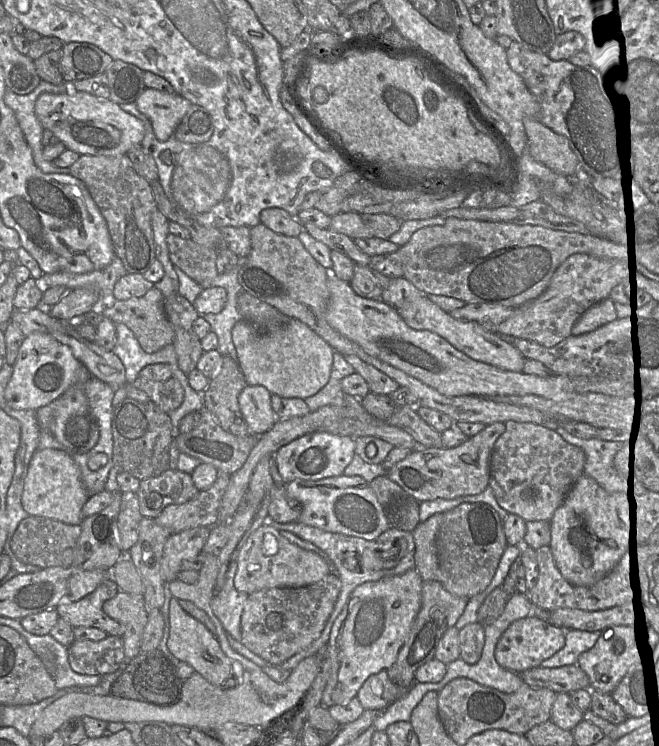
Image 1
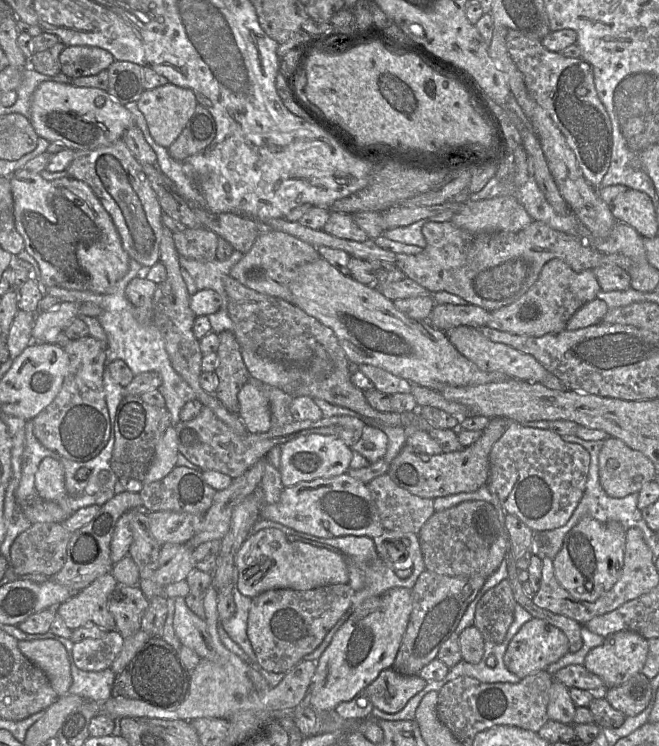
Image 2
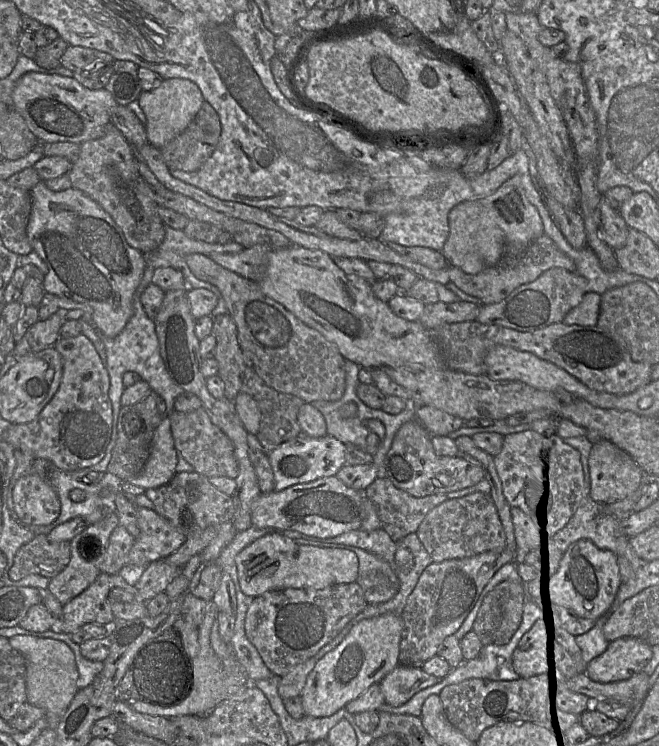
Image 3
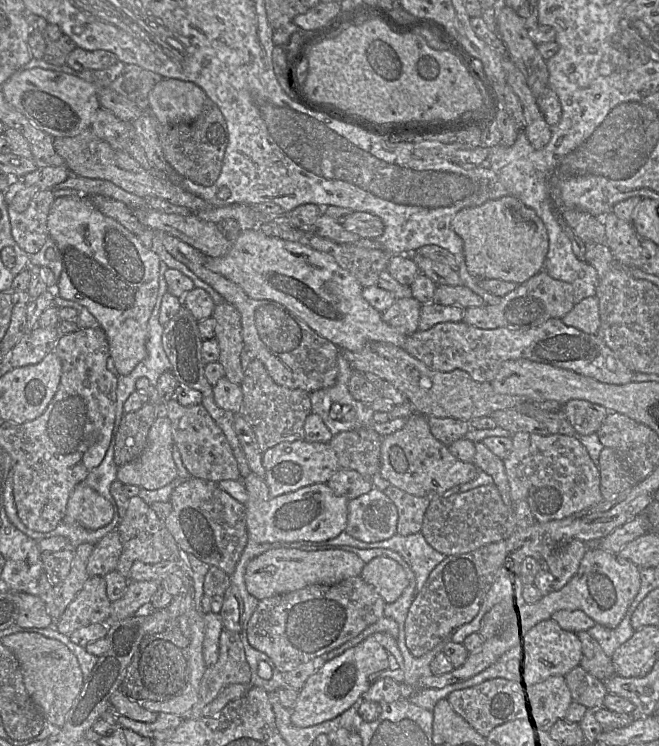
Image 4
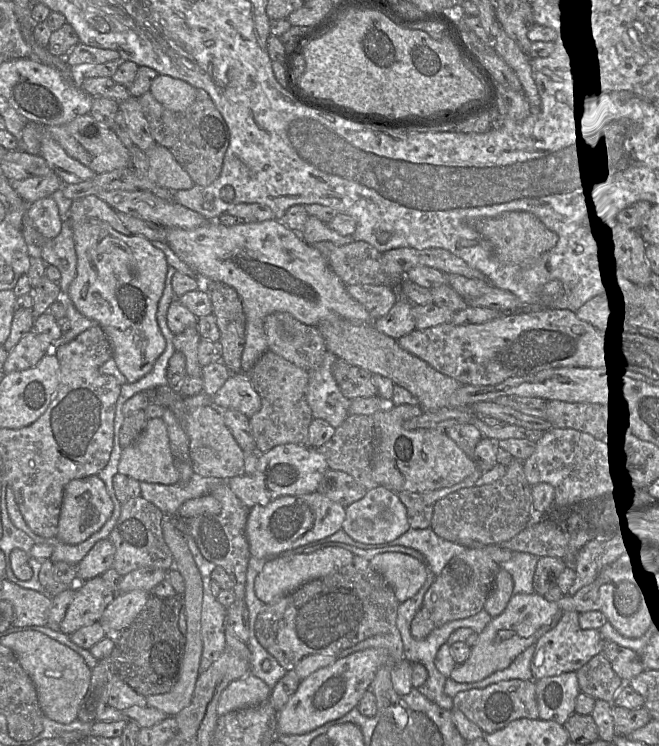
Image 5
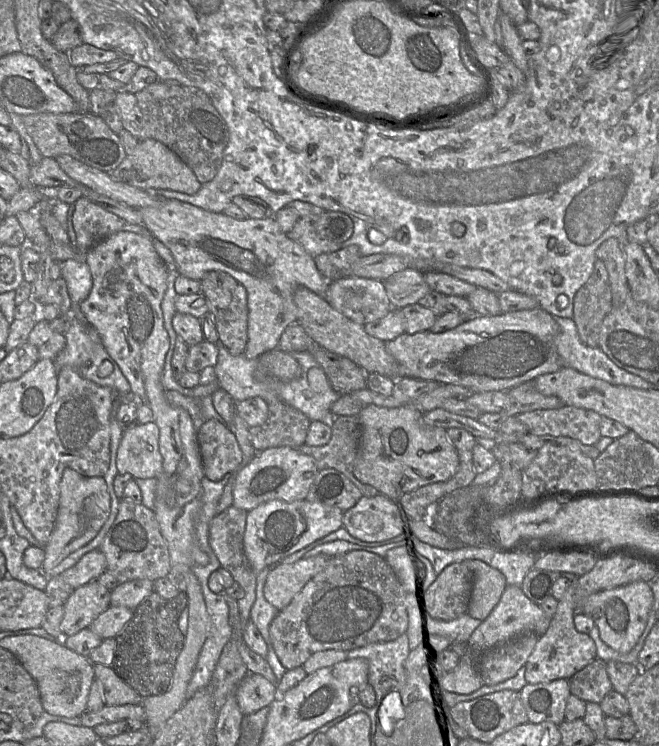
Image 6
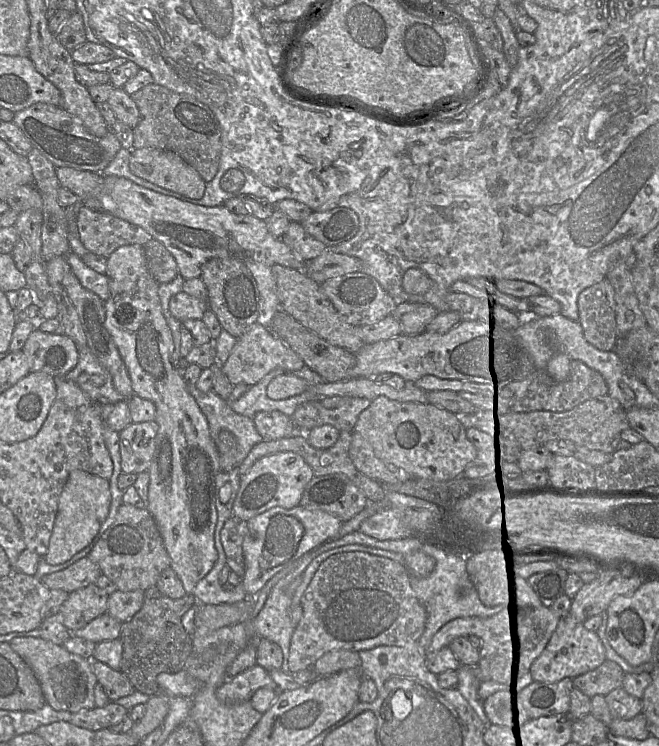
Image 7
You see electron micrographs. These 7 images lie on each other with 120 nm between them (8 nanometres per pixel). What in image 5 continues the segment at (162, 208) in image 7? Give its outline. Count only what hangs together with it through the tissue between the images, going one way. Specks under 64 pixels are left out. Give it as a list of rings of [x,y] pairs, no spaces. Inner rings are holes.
[[[280,220],[233,226],[209,221],[194,229],[165,230],[166,243],[197,278],[224,283],[238,293],[245,314],[245,345],[241,357],[244,373],[268,349],[263,324],[269,314],[287,312],[310,326],[317,326],[331,312],[349,321],[368,324],[373,321],[365,307],[349,295],[346,285],[330,269],[321,252]]]

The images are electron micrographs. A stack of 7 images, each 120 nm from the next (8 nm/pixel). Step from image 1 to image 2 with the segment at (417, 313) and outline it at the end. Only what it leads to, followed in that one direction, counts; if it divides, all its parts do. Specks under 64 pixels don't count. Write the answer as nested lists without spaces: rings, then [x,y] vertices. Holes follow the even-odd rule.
[[[458,326],[445,333],[457,351],[483,371],[503,373],[509,379],[536,383],[541,383],[550,374],[533,356],[522,353],[506,344],[493,342],[477,328]]]

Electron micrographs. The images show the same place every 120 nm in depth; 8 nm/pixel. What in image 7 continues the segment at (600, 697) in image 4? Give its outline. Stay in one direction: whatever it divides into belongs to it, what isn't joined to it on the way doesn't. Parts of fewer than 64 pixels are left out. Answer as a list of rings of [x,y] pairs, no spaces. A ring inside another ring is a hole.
[[[607,659],[599,667],[573,678],[574,687],[590,697],[606,695],[622,687],[625,674],[623,664]]]

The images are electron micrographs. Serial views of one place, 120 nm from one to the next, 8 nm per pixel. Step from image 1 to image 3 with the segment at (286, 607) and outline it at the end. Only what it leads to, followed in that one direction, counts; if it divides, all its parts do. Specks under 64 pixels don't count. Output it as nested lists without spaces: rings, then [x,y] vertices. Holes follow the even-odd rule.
[[[356,582],[330,586],[325,589],[273,590],[254,598],[246,614],[245,633],[273,675],[283,677],[296,665],[314,657],[367,606],[364,591]]]

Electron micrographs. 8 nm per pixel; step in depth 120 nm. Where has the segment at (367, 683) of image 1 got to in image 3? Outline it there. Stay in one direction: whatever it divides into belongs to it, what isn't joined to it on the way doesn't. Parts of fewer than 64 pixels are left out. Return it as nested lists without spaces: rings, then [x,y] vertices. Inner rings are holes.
[[[396,666],[380,682],[385,703],[401,706],[417,692],[437,684],[441,679],[418,667]]]

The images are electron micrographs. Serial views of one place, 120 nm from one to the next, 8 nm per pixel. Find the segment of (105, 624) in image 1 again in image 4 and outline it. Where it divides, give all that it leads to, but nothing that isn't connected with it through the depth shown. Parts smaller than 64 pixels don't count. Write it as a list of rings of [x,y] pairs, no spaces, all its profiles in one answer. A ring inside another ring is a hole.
[[[91,576],[67,606],[54,627],[60,633],[69,636],[81,627],[94,623],[108,623],[111,603],[106,594],[104,577]]]

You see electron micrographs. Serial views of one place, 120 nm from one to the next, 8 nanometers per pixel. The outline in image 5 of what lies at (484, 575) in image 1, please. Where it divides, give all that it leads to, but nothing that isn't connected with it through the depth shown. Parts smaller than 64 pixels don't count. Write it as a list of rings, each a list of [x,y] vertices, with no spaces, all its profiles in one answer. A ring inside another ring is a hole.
[[[510,459],[506,463],[505,474],[495,482],[461,489],[437,501],[433,508],[429,528],[438,537],[460,545],[469,544],[470,542],[494,545],[510,540],[531,523],[529,487],[531,486],[522,483],[521,462]]]

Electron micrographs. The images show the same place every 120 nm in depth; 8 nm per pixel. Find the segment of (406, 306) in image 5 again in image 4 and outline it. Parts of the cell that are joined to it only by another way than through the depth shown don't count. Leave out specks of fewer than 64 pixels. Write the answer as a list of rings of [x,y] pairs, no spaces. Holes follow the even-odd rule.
[[[414,297],[396,299],[382,319],[407,337],[418,331],[422,304]]]

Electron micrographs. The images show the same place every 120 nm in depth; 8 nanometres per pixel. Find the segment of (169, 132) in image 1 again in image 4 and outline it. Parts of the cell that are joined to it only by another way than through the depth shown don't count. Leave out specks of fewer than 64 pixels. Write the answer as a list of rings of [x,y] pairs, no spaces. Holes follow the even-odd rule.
[[[164,78],[153,87],[145,105],[161,124],[189,123],[201,113],[206,97],[193,82]]]

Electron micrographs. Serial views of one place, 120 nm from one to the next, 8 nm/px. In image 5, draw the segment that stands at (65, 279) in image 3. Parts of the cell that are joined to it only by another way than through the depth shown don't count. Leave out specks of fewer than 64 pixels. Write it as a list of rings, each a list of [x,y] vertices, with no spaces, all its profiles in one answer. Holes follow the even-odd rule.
[[[69,218],[77,256],[76,275],[69,285],[66,300],[83,316],[94,320],[107,336],[112,358],[128,383],[133,383],[149,373],[155,361],[166,348],[166,339],[159,329],[156,313],[165,286],[168,263],[164,253],[141,235],[124,235],[108,223],[90,219],[76,222]]]

